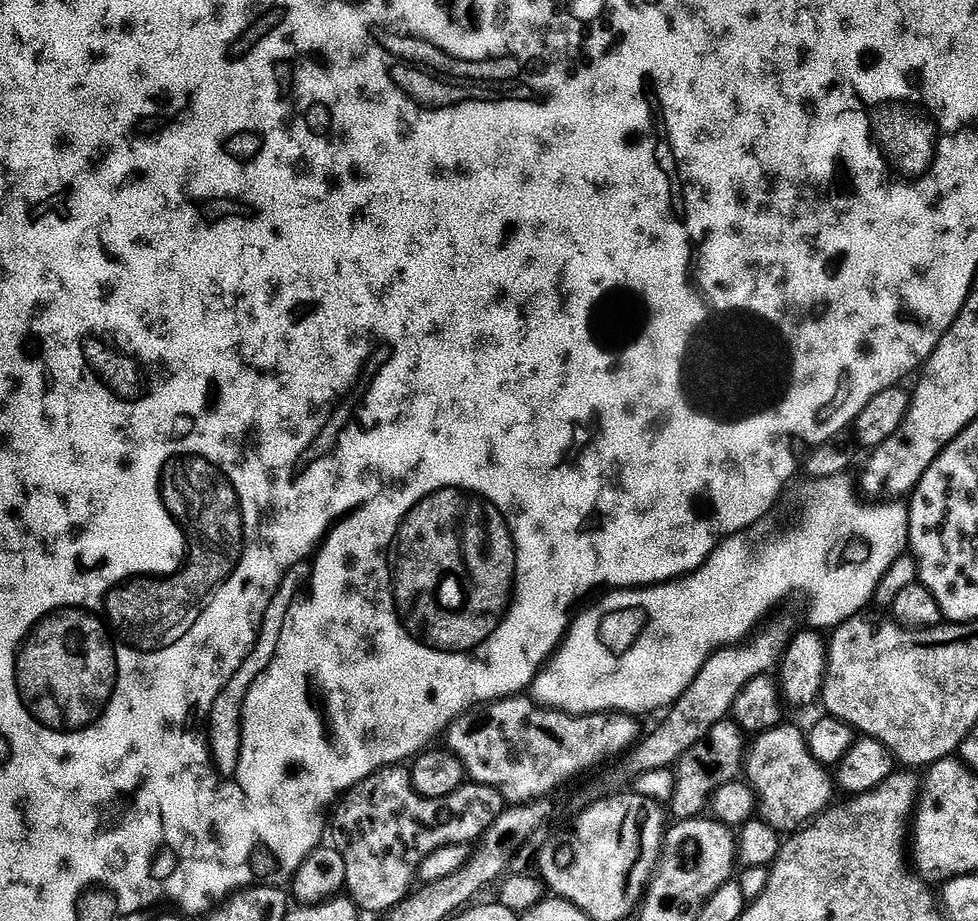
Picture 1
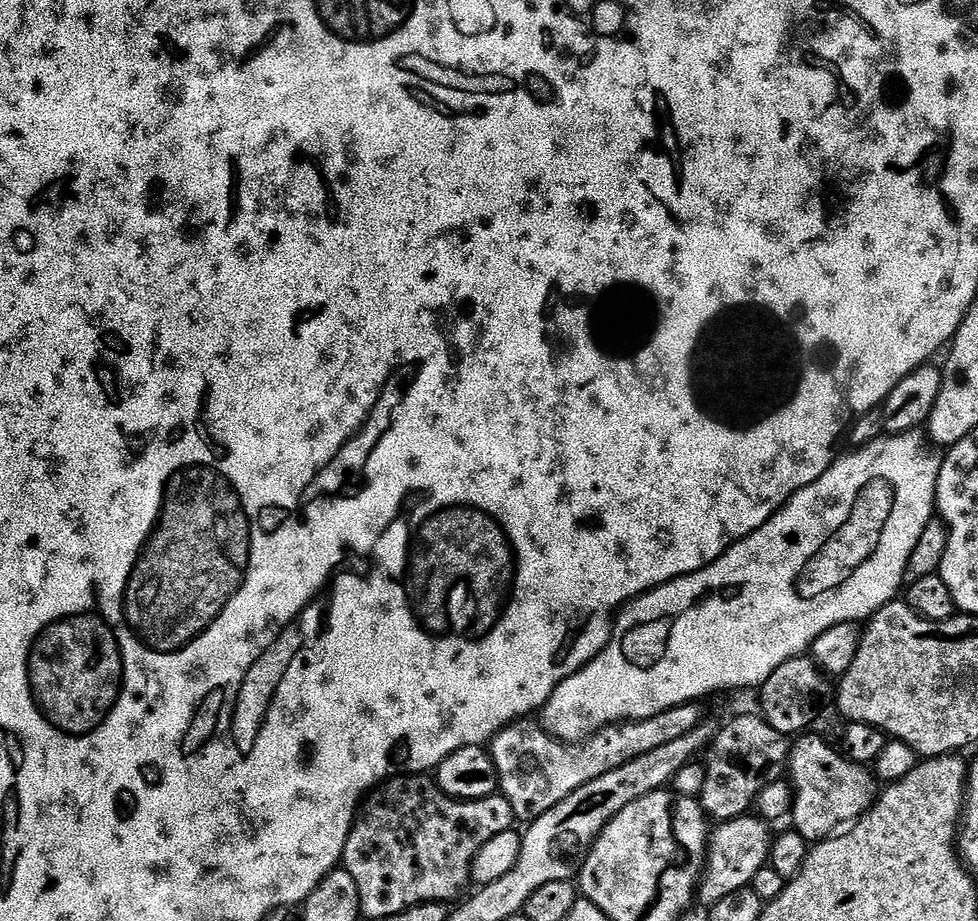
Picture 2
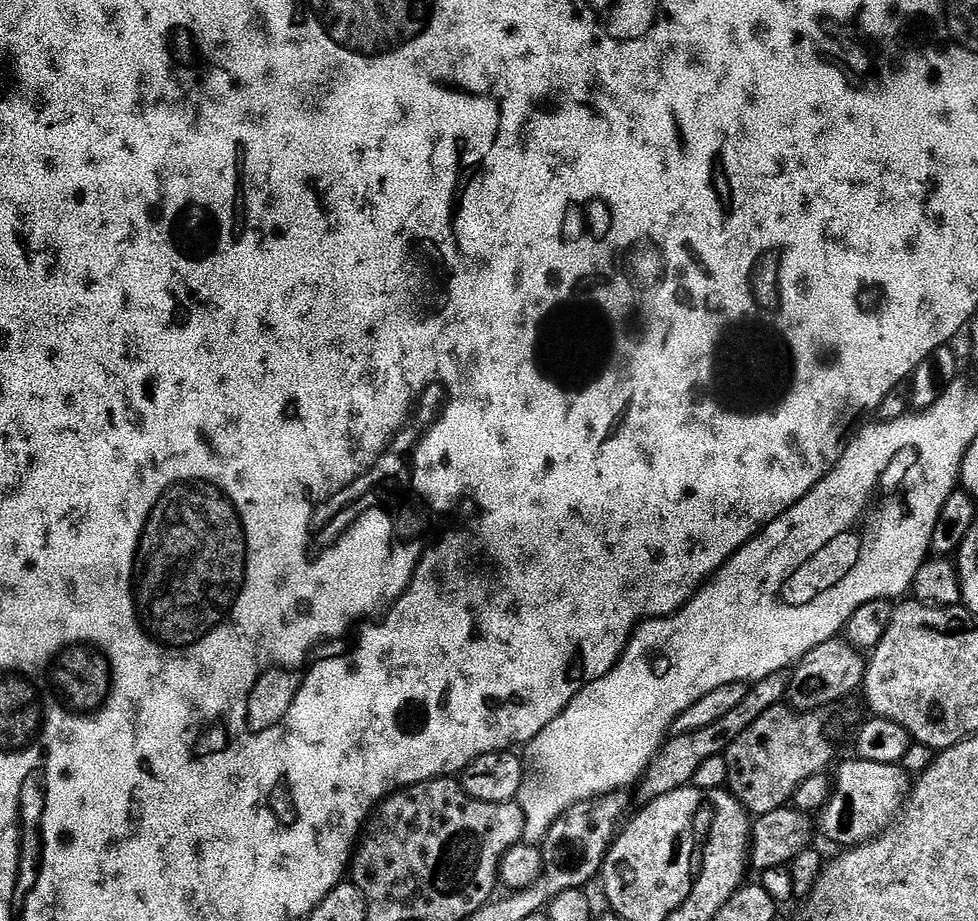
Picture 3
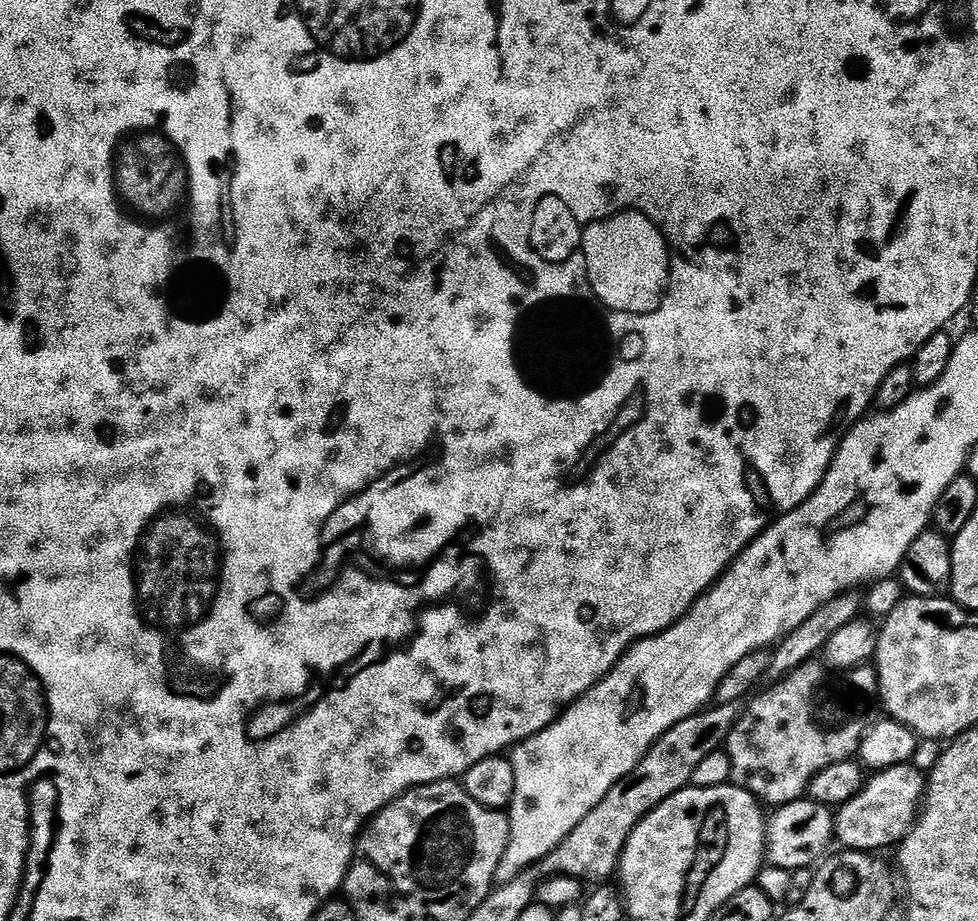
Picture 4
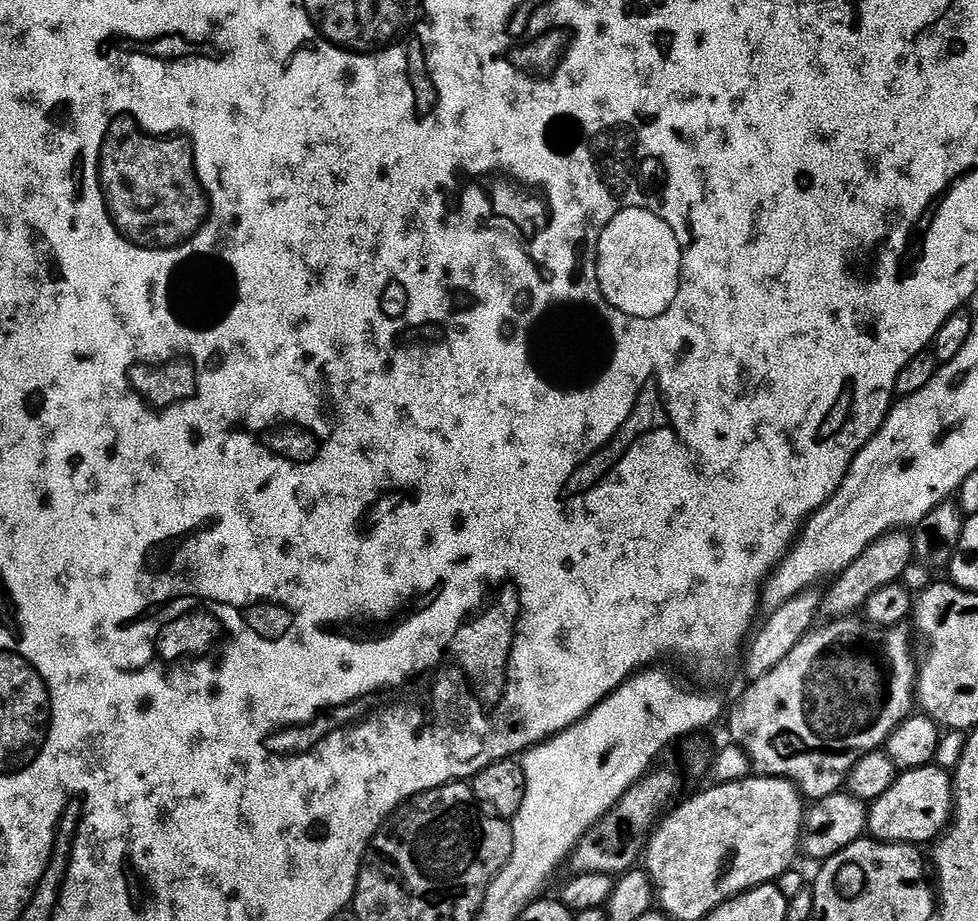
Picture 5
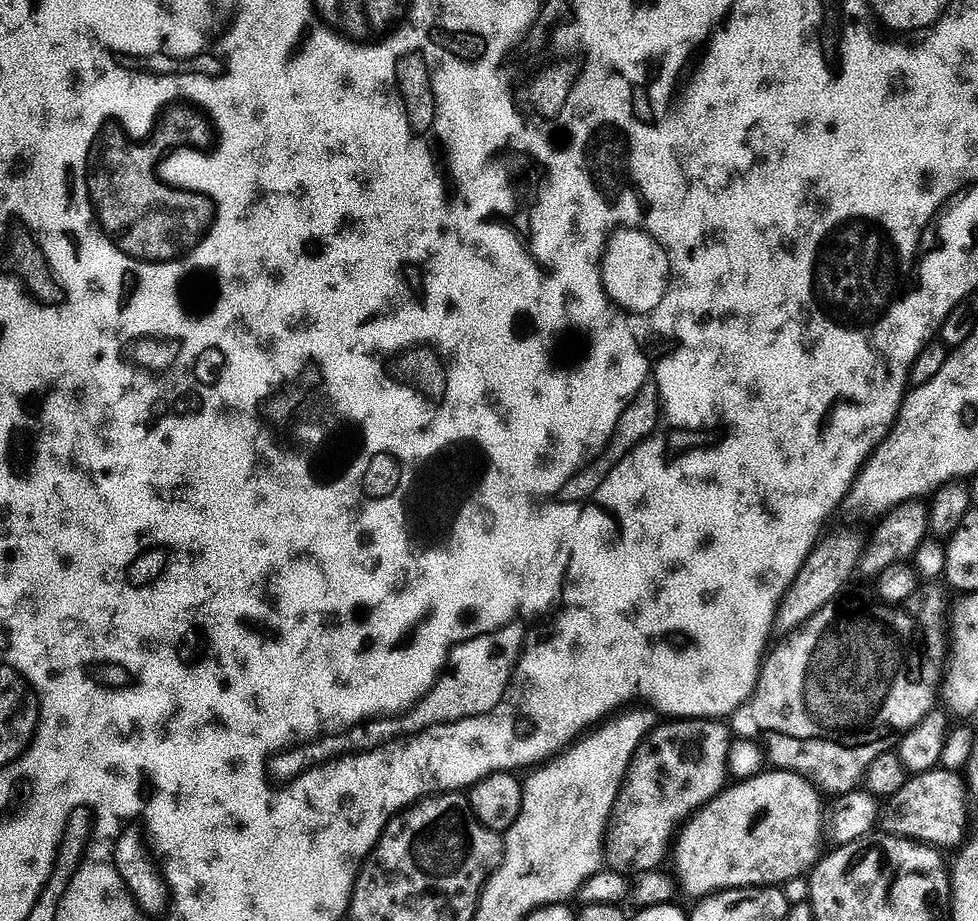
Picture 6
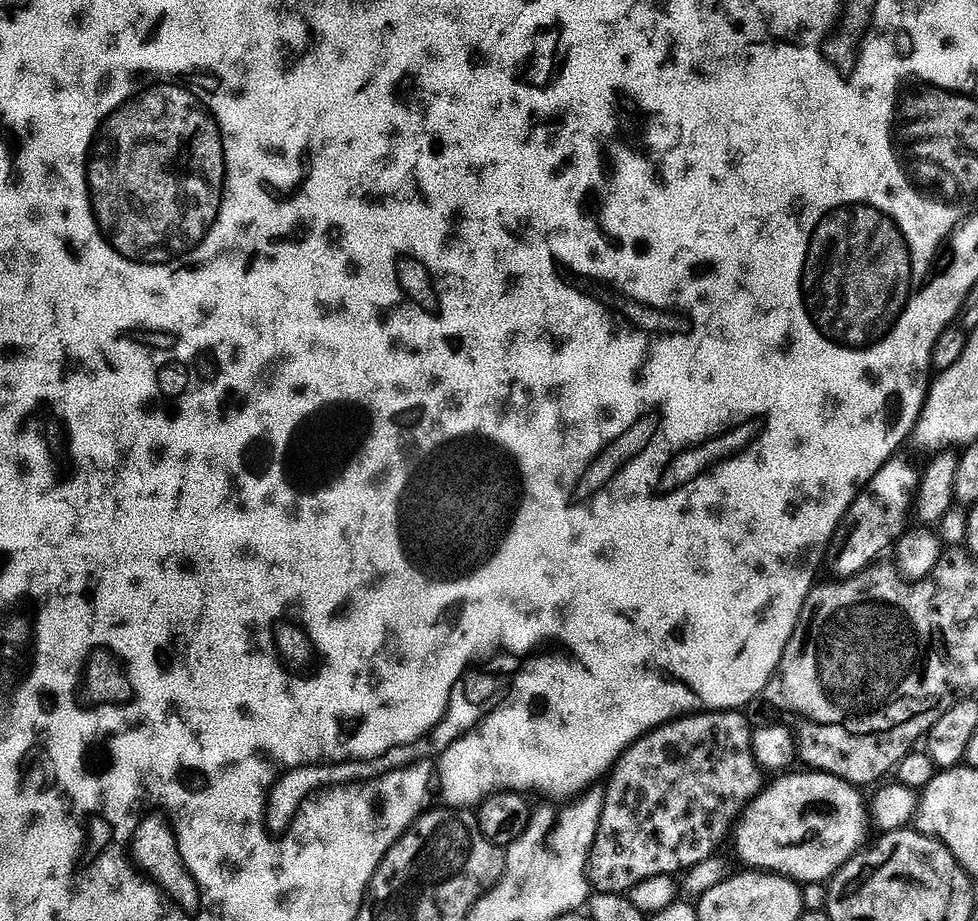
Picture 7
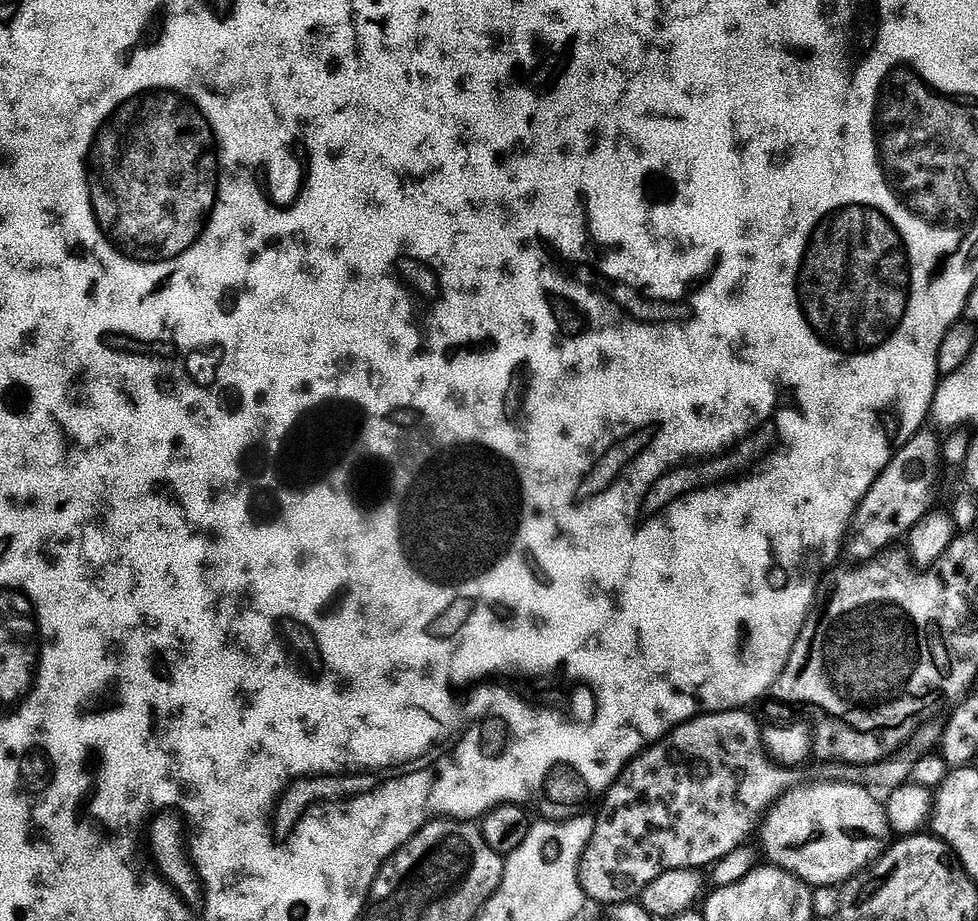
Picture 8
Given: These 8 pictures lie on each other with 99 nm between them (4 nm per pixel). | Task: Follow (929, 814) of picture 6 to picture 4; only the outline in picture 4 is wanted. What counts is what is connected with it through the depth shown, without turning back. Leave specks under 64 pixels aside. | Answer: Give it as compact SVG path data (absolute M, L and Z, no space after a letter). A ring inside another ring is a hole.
M915 763L896 765L877 771L872 780L852 800L839 809L836 832L839 843L853 852L875 853L876 848L888 848L899 845L908 837L908 832L916 825L922 812L926 795L926 776L915 768Z

